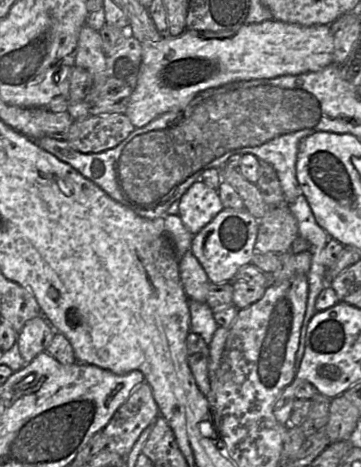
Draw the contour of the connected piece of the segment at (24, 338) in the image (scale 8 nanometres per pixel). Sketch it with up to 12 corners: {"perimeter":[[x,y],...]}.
{"perimeter":[[41,315],[18,333],[25,363],[44,352],[56,331]]}

